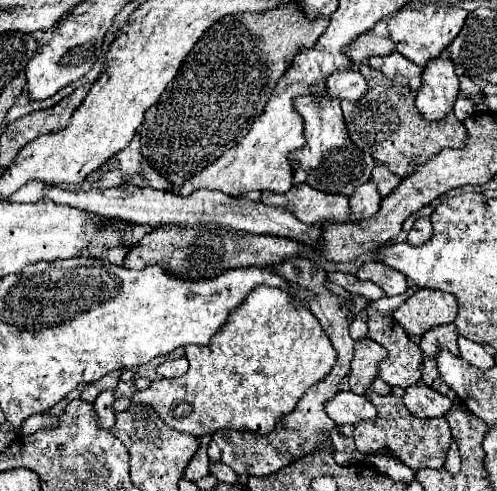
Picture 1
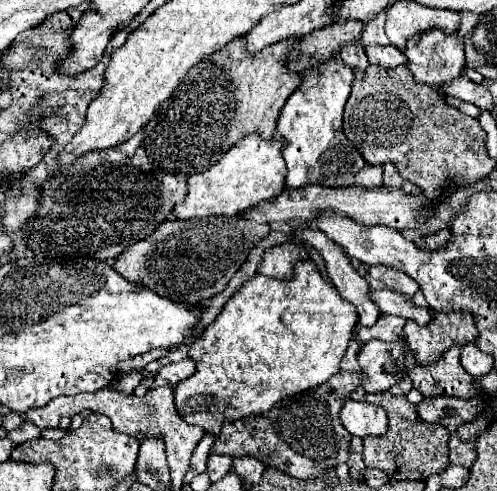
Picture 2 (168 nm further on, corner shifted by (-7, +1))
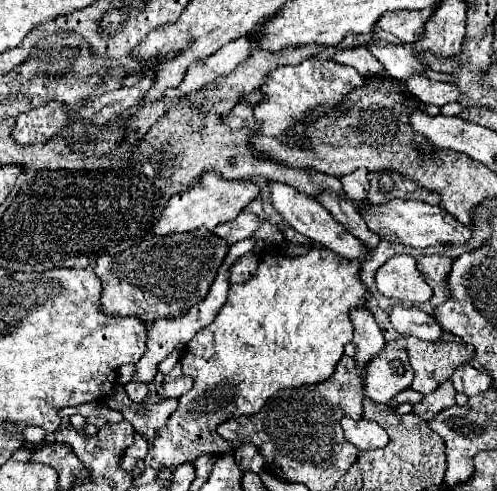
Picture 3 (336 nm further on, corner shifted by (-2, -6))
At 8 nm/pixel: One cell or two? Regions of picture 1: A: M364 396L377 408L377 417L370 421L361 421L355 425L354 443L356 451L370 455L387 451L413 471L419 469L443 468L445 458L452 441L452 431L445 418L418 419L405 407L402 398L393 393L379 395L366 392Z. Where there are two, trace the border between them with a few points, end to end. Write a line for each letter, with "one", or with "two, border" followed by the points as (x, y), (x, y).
A: one

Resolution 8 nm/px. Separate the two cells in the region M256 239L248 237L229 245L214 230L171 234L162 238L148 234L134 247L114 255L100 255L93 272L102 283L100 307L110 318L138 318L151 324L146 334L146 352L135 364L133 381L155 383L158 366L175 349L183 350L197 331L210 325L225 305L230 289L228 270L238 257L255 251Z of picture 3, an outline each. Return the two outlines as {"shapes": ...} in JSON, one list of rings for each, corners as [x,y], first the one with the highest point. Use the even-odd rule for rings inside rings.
{"shapes":[[[[200,228],[162,238],[149,233],[122,253],[100,255],[93,272],[102,283],[101,310],[110,318],[132,316],[143,324],[179,318],[205,299],[229,249],[230,245],[215,235],[214,230]]],[[[248,237],[248,239],[244,241],[230,245],[229,252],[223,258],[222,263],[220,263],[218,271],[216,271],[215,280],[212,280],[212,285],[209,292],[207,292],[207,296],[205,296],[202,302],[199,302],[198,306],[191,307],[187,314],[181,315],[179,318],[159,319],[158,321],[152,322],[151,328],[146,334],[146,352],[144,352],[141,360],[135,364],[136,375],[133,381],[140,381],[147,384],[155,383],[159,363],[175,349],[183,350],[185,344],[188,343],[190,339],[193,339],[197,331],[200,331],[203,327],[207,327],[207,325],[210,325],[215,320],[221,307],[227,302],[230,289],[228,270],[238,257],[242,257],[245,253],[255,251],[256,248],[253,248],[255,245],[258,246],[258,243],[253,237]]]]}

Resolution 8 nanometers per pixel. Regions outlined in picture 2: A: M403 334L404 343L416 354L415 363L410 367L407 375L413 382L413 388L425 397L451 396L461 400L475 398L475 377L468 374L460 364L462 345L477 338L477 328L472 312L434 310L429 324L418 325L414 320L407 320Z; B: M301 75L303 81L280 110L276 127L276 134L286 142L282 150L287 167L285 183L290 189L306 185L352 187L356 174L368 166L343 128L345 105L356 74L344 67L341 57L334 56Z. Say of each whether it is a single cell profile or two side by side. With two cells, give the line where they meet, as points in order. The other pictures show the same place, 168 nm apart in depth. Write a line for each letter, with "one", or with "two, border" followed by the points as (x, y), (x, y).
A: two, border (462, 344), (454, 343), (432, 361), (415, 363)
B: one

